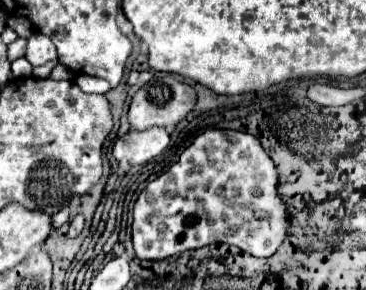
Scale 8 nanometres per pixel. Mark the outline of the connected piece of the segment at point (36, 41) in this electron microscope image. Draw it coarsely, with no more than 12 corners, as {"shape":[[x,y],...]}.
{"shape":[[41,33],[27,39],[25,59],[33,67],[57,61],[55,45]]}

